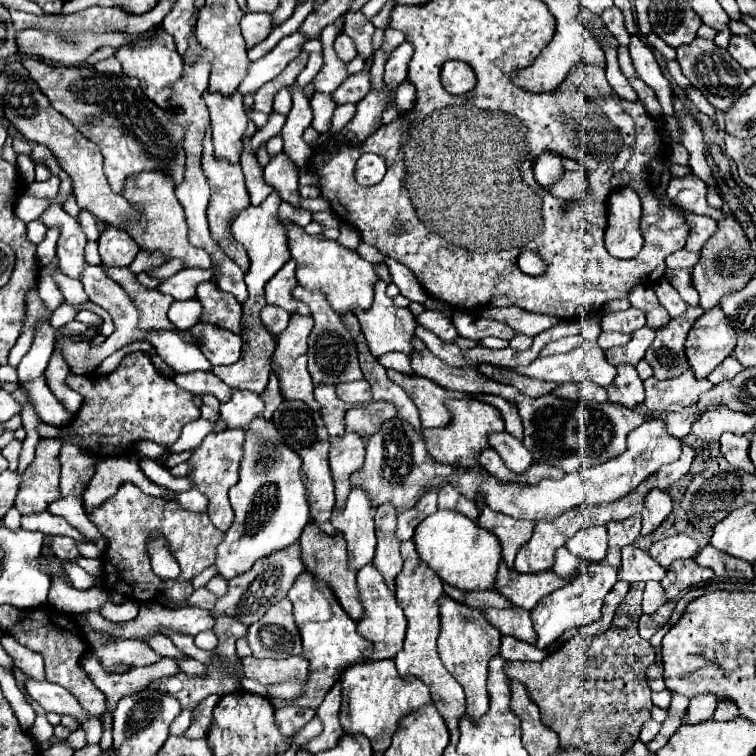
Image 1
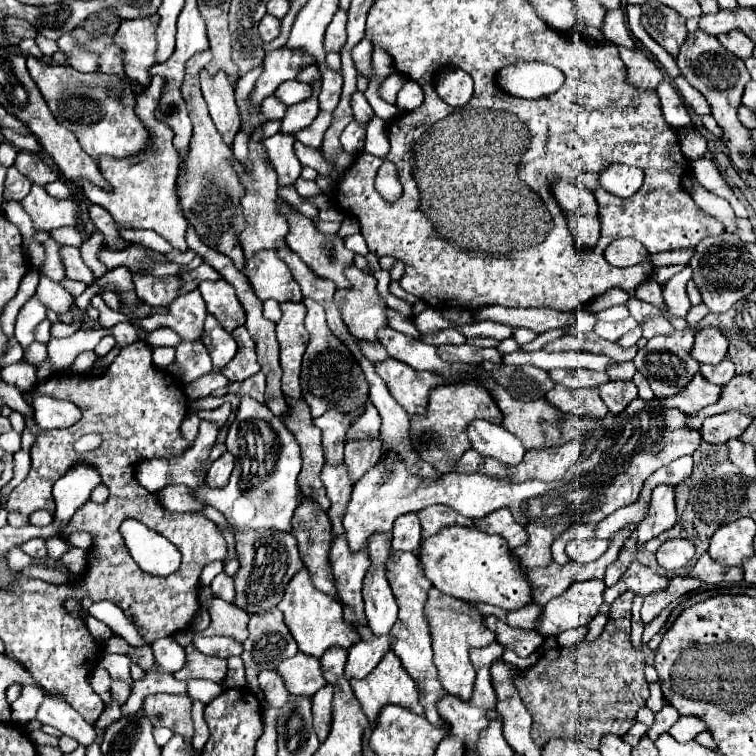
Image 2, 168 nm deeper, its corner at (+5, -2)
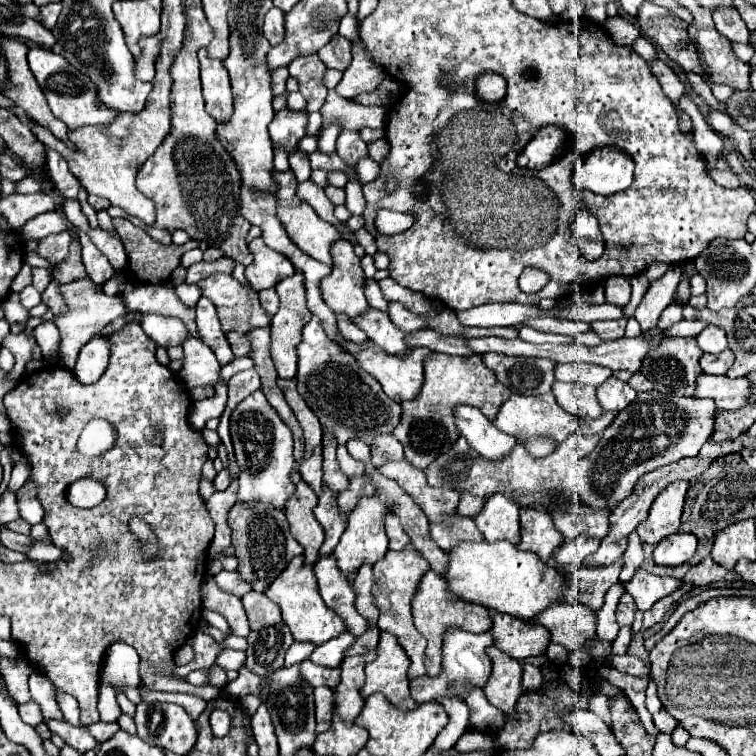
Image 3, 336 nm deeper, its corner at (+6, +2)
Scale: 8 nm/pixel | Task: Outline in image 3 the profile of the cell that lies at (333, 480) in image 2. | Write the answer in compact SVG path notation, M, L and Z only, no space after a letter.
M324 484L322 496L318 498L318 506L314 508L314 516L316 516L316 520L322 524L322 528L326 532L326 540L322 544L320 554L332 554L336 544L340 542L342 532L346 530L346 516L338 510L336 496L326 484Z

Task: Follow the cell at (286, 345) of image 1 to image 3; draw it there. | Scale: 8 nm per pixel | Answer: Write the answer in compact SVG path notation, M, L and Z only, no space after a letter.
M296 272L290 278L284 278L282 282L278 282L276 292L280 296L280 308L276 312L276 316L272 318L272 358L276 362L276 370L280 378L294 378L296 376L296 368L298 368L298 352L296 346L300 344L302 338L302 326L312 318L308 306L306 306L306 290L304 290L304 276L300 272Z

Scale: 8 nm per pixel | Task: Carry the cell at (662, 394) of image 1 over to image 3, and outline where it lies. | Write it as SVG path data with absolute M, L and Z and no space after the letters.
M702 372L696 382L694 398L712 398L718 404L718 410L736 410L746 404L750 394L750 382L746 378L728 378L728 376L710 376Z

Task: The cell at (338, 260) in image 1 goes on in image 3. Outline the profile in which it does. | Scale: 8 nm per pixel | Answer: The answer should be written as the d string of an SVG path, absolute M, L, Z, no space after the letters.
M288 170L288 172L274 172L274 182L278 184L278 192L276 192L276 200L278 200L278 220L282 222L282 226L286 228L290 240L302 250L306 252L308 256L312 256L314 260L326 264L326 266L332 266L332 256L330 256L330 248L334 242L338 242L342 236L340 232L324 222L314 210L310 204L302 202L298 196L296 196L296 178L294 174Z

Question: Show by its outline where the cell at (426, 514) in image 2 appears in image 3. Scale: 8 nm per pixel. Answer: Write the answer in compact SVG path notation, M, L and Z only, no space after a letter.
M444 516L442 522L430 522L430 536L442 550L454 548L460 540L478 542L484 538L474 520L466 516Z

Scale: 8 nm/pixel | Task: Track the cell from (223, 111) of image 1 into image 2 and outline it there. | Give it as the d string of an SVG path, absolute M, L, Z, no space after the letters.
M201 70L201 90L203 90L203 98L209 106L209 114L215 122L219 134L223 136L223 142L227 146L231 146L233 138L239 130L241 116L239 116L239 108L235 104L233 86L227 82L227 74L223 70L219 70L215 76L211 76L207 70Z

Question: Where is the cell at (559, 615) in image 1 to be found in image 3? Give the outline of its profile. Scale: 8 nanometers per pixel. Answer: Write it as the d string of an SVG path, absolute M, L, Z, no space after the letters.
M616 562L616 564L610 564L610 566L600 566L600 568L592 568L592 570L586 570L586 568L580 568L578 572L572 574L570 578L570 584L568 584L568 590L566 594L562 596L564 602L574 602L574 594L576 598L590 606L594 612L598 612L604 604L604 594L606 590L618 582L618 574L620 574L620 568L622 568L622 562Z

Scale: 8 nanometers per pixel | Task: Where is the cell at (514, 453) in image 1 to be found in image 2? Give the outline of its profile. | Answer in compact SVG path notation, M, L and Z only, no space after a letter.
M471 420L467 426L467 436L471 448L483 456L497 458L507 466L515 466L523 460L523 444L503 426L491 424L487 420Z

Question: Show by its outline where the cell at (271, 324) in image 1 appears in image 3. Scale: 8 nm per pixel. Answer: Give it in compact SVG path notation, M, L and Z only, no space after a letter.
M268 288L268 290L258 292L258 296L260 296L260 304L266 310L266 314L268 316L274 316L276 310L278 310L278 294L276 294L276 290L274 288Z

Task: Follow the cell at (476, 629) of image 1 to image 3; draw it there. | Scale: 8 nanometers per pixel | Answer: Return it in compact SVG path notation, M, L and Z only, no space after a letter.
M428 572L418 586L418 592L412 600L412 616L414 616L414 626L418 632L428 640L426 648L426 670L428 676L438 676L442 672L442 642L444 642L444 632L450 628L460 628L466 632L488 632L492 626L490 614L484 606L480 604L470 604L460 598L456 598L452 592L446 590L446 582L440 574Z

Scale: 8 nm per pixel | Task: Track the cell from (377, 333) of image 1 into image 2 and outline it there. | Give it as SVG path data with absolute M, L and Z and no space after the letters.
M355 264L345 268L345 276L351 288L335 292L335 304L341 310L341 318L347 330L357 340L377 340L377 330L387 326L387 304L375 290L375 278L361 272Z

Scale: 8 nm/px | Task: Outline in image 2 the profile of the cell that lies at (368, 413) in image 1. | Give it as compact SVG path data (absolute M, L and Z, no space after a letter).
M351 440L345 444L345 466L351 484L355 484L381 458L381 440Z

